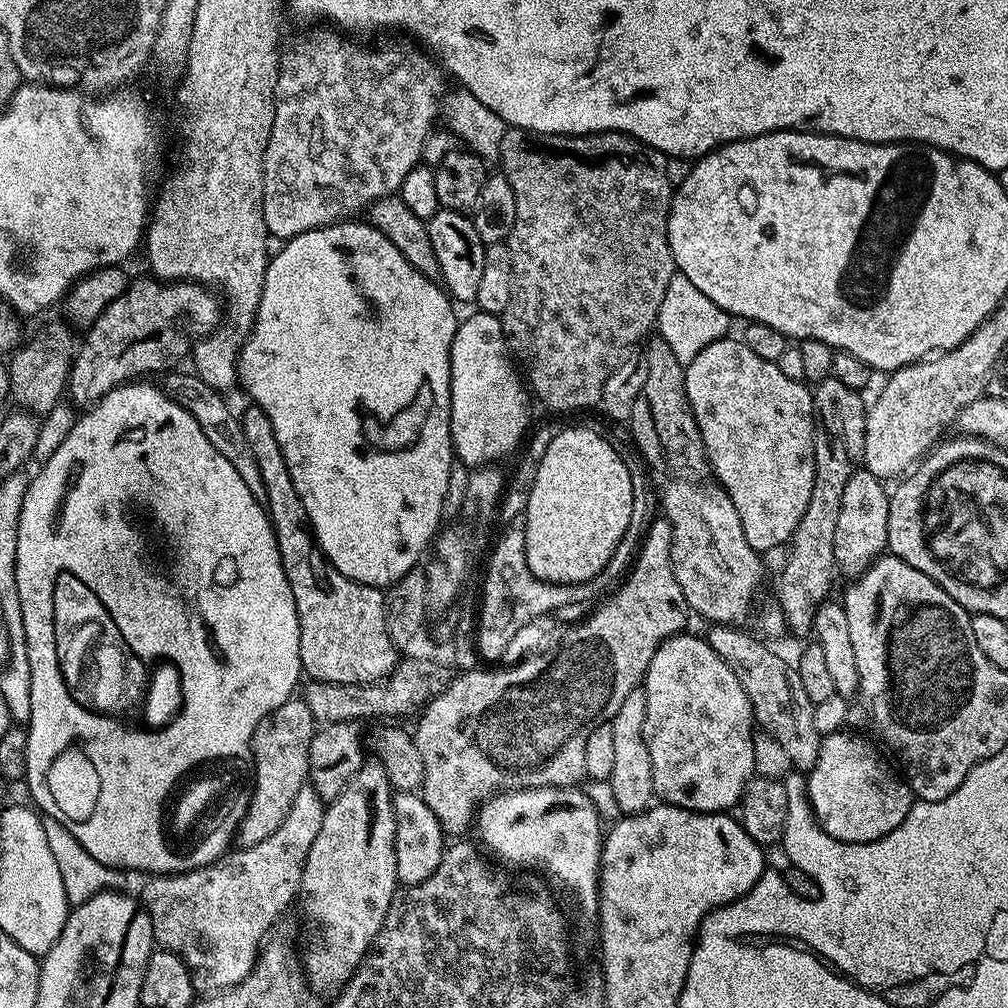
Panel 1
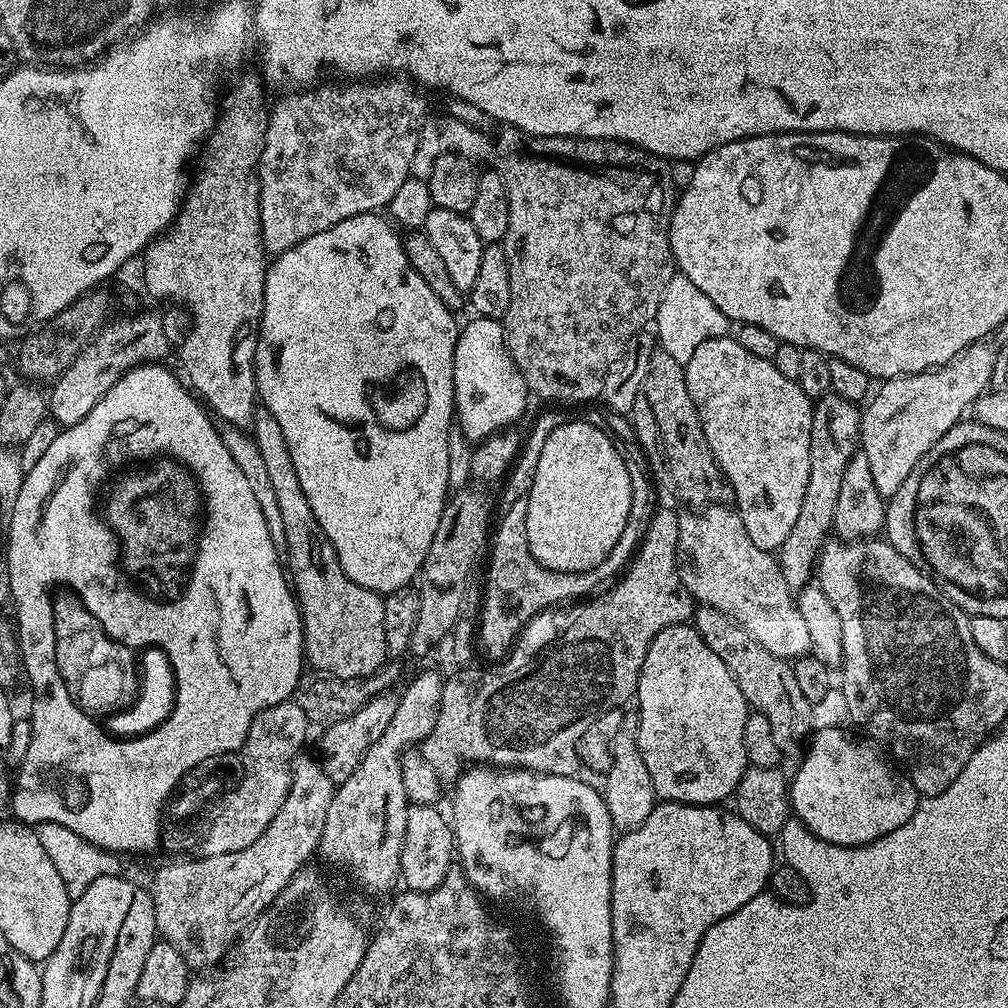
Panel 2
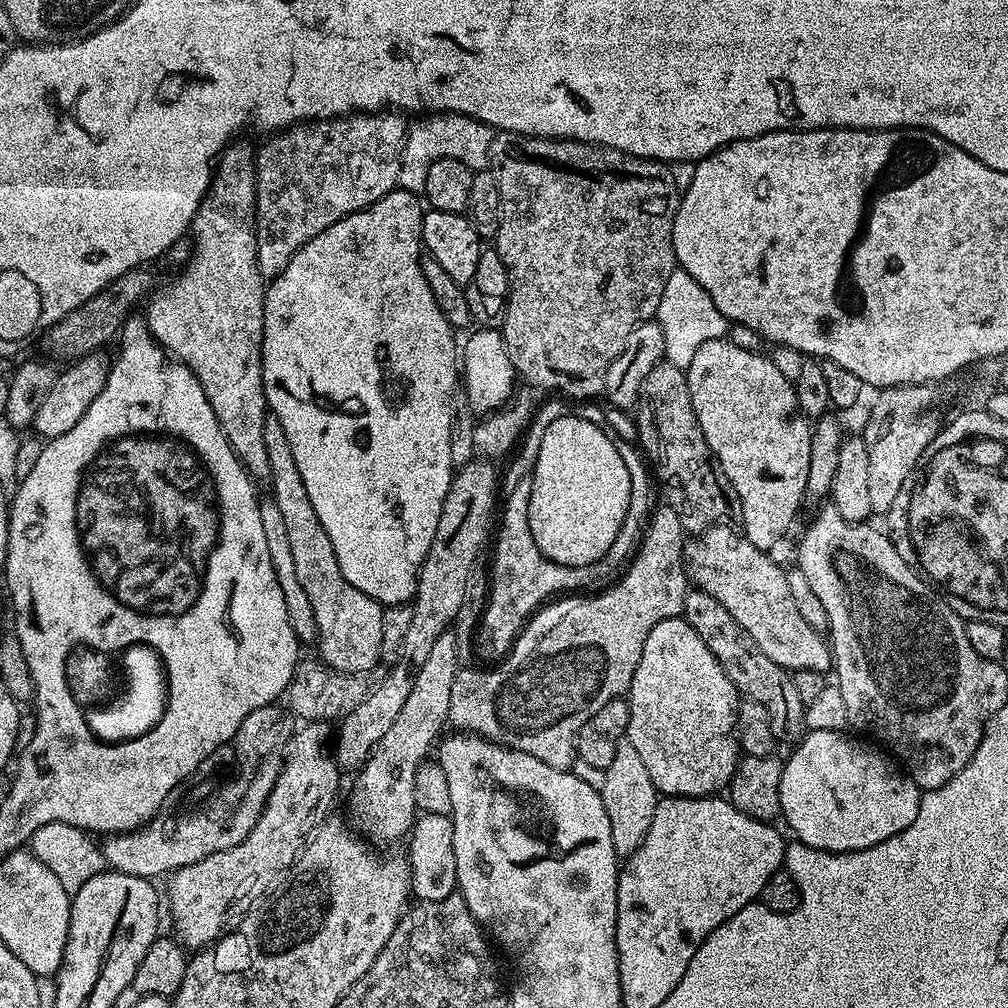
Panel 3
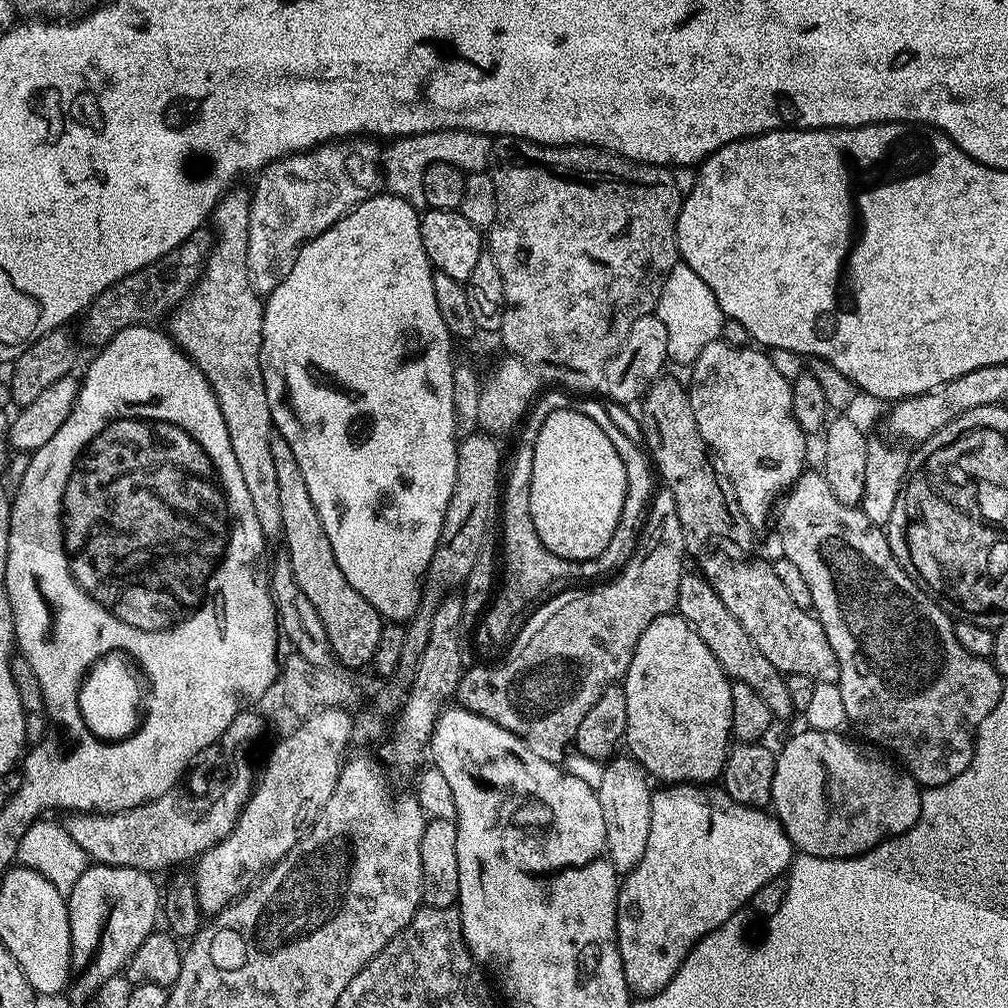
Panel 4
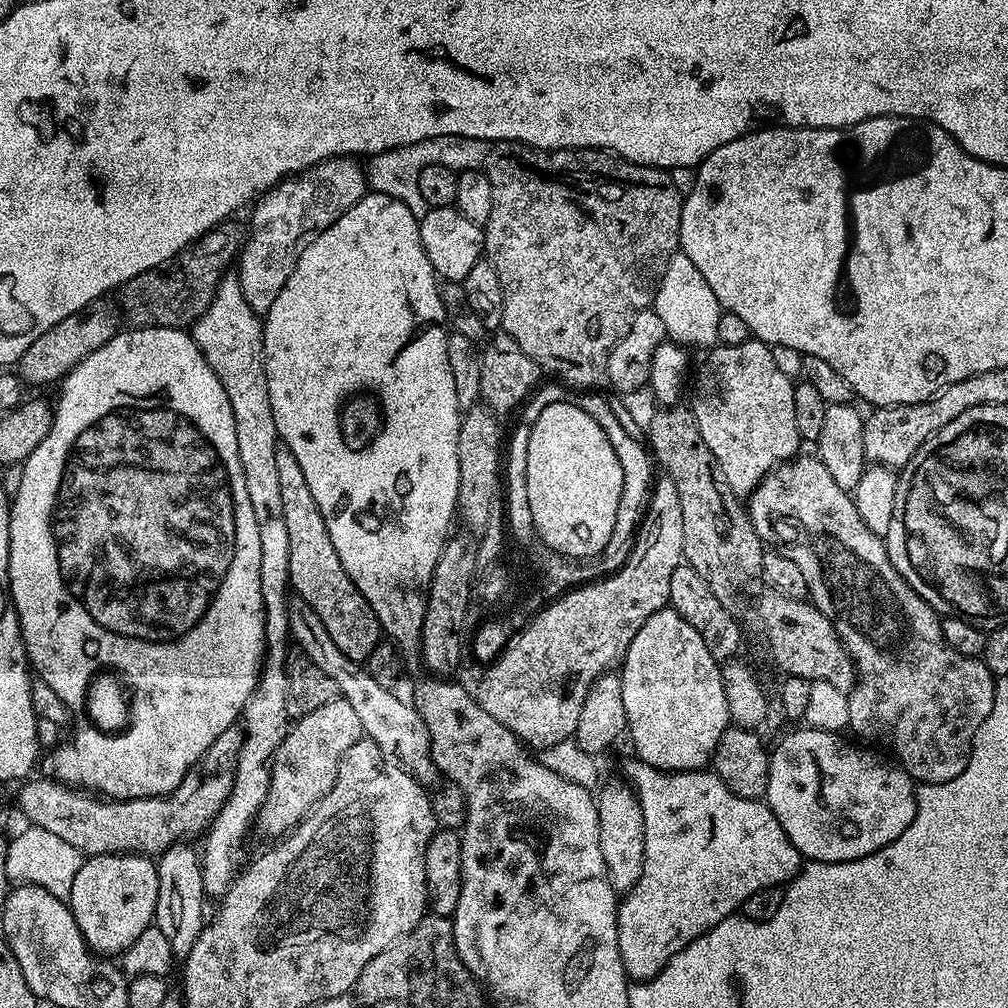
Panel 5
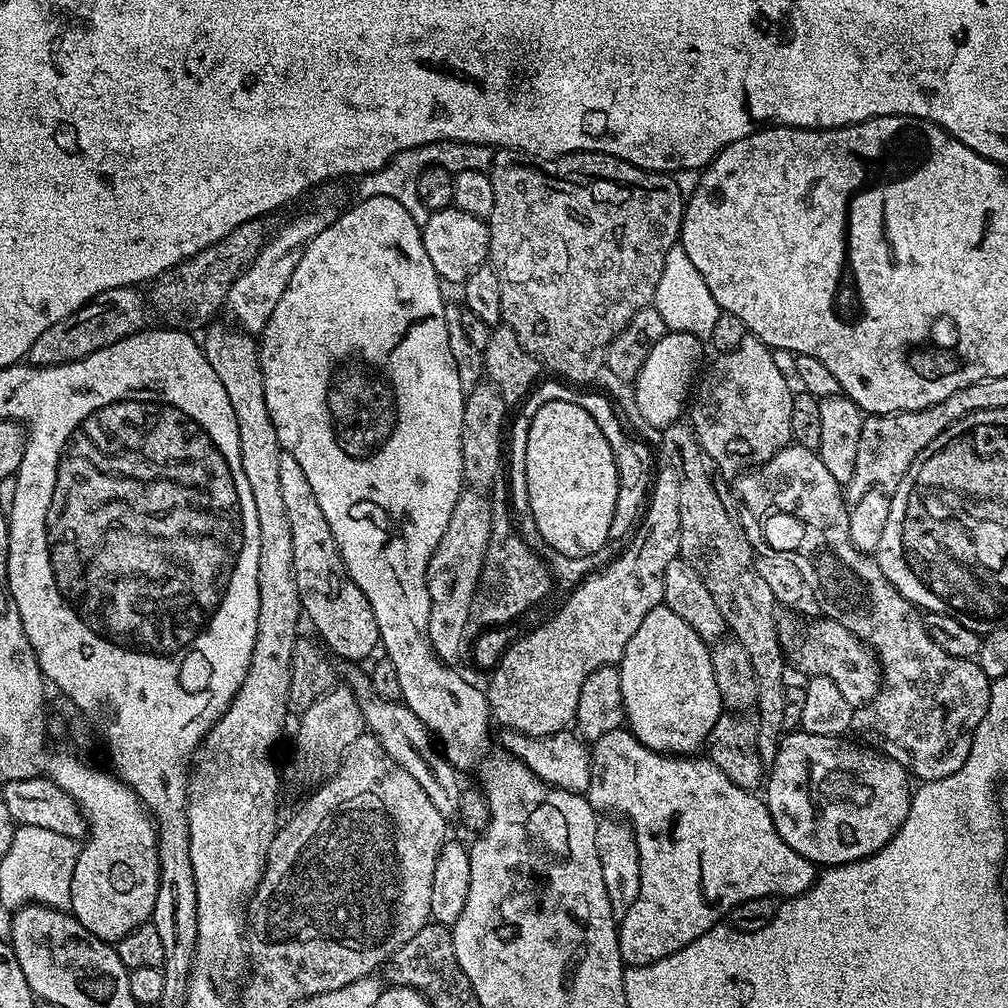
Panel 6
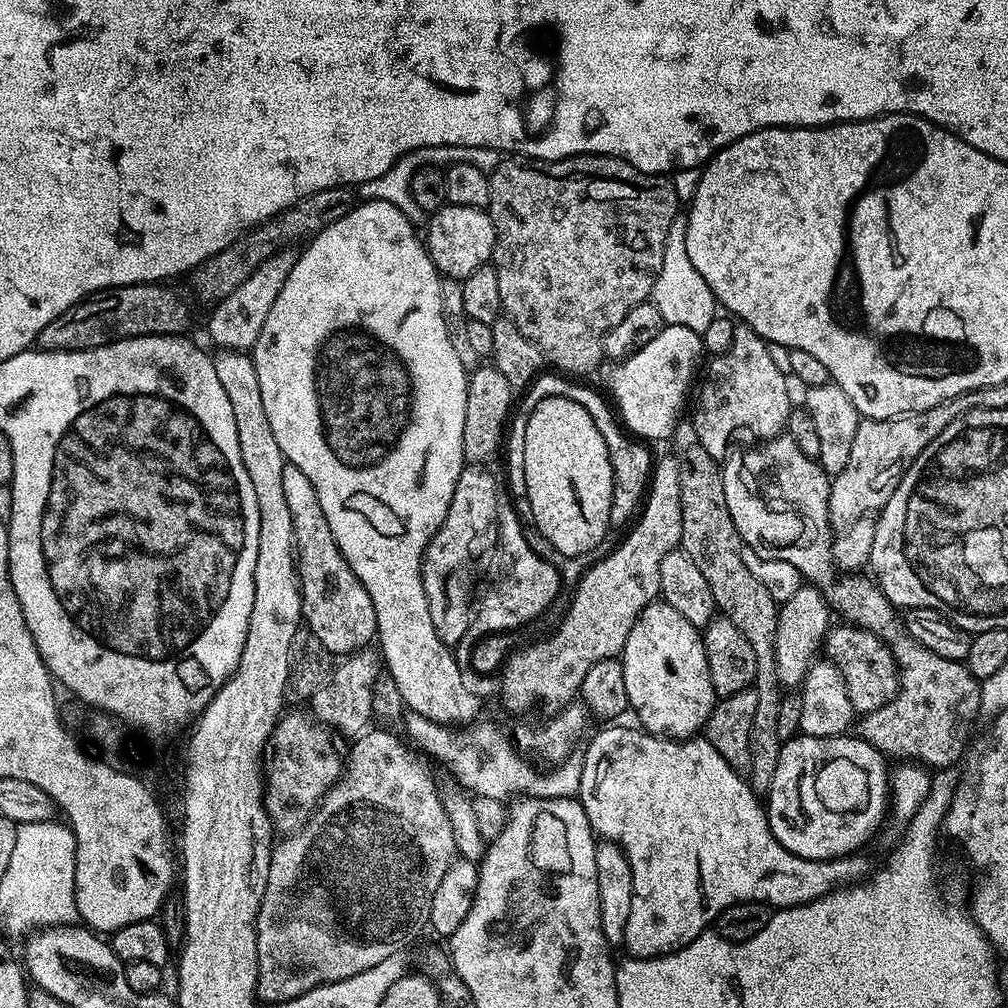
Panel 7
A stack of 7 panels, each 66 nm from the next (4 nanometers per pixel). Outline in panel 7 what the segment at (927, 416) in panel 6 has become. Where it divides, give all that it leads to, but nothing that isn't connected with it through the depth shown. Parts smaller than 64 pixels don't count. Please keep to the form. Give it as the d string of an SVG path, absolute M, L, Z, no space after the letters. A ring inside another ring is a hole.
M1000 387L979 388L950 398L938 406L930 406L921 412L907 412L889 420L861 419L845 469L830 480L828 520L833 529L844 530L869 514L879 513L918 454L922 454L922 450L926 450L926 446L934 442L934 438L938 438L938 434L942 434L950 422L986 404L1000 404Z

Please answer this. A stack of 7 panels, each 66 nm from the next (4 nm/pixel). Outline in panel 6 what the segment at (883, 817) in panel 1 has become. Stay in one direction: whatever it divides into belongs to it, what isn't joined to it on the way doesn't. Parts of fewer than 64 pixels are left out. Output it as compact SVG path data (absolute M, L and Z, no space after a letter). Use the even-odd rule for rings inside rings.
M792 730L781 739L778 754L767 773L766 803L778 834L782 834L784 847L793 848L814 865L849 864L873 856L898 834L908 817L914 791L913 785L908 785L910 773L881 752L856 744L851 744L844 736Z

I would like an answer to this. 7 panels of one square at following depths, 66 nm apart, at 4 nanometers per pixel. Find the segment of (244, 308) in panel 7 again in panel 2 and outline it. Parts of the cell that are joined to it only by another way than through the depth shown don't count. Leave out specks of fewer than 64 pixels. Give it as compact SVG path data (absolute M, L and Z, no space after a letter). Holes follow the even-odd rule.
M400 78L388 79L392 80L384 80L381 84L368 84L372 82L344 82L341 88L331 88L330 85L321 83L311 90L296 90L293 91L296 92L293 96L282 97L277 102L276 108L274 104L268 117L266 146L262 150L262 158L260 159L260 229L264 235L265 253L278 257L286 250L298 246L298 242L302 242L322 230L330 230L330 226L334 226L346 218L357 216L363 212L379 213L381 210L389 207L391 199L394 198L398 188L410 176L414 150L418 150L420 131L426 117L429 115L430 109L428 109L427 102L415 92L417 89L407 79L404 79L405 81L396 80Z

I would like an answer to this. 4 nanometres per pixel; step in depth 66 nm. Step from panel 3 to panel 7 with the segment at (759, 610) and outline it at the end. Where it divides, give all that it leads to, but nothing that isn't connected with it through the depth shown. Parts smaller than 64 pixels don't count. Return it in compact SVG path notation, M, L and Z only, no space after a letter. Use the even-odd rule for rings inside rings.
M855 626L843 627L833 627L829 631L824 637L823 651L827 659L838 666L846 682L846 694L850 694L853 713L873 712L886 706L886 702L893 700L896 691L900 689L900 672L896 669L896 659L892 657L888 645L870 630Z

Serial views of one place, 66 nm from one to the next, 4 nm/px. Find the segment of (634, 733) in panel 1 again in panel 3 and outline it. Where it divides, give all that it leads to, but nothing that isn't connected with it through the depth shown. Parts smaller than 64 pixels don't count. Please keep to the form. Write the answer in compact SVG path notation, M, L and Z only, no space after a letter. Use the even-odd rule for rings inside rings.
M626 738L618 742L614 762L610 762L604 772L606 782L603 783L599 794L606 806L606 818L610 818L610 838L614 838L617 857L627 858L636 852L650 830L650 822L654 822L658 793L654 782L650 782L650 773L642 763L638 750L634 750L634 746L630 746Z

